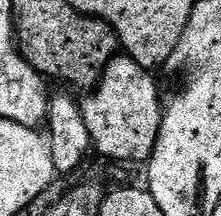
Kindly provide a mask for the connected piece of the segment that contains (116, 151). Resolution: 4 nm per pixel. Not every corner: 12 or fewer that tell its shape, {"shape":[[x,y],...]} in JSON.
{"shape":[[113,57],[79,102],[95,152],[144,163],[162,101],[132,57]]}

